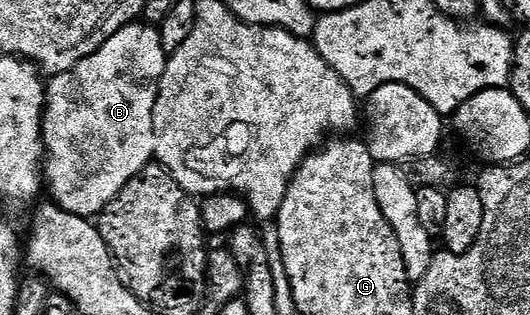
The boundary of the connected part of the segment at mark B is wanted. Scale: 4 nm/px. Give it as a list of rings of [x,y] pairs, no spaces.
[[[146,22],[127,24],[119,33],[113,34],[107,42],[99,44],[96,49],[96,52],[88,51],[83,59],[78,60],[69,70],[50,77],[49,83],[45,88],[45,103],[43,105],[43,151],[45,153],[43,175],[45,177],[46,191],[48,193],[51,191],[50,199],[54,201],[54,203],[66,211],[86,218],[95,218],[98,217],[100,212],[104,212],[109,206],[109,202],[113,202],[119,197],[124,186],[127,185],[129,181],[136,179],[136,177],[150,165],[147,163],[153,160],[155,156],[153,110],[155,109],[157,98],[159,97],[159,83],[165,74],[165,66],[167,65],[169,55],[163,48],[158,27]]]

